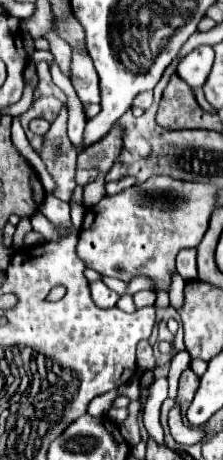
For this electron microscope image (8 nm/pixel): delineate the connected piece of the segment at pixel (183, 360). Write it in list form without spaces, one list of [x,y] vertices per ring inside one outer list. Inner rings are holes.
[[[179,351],[171,359],[171,369],[169,369],[169,397],[177,395],[177,381],[181,377],[181,373],[189,367],[189,363],[191,363],[191,355],[187,351]]]

